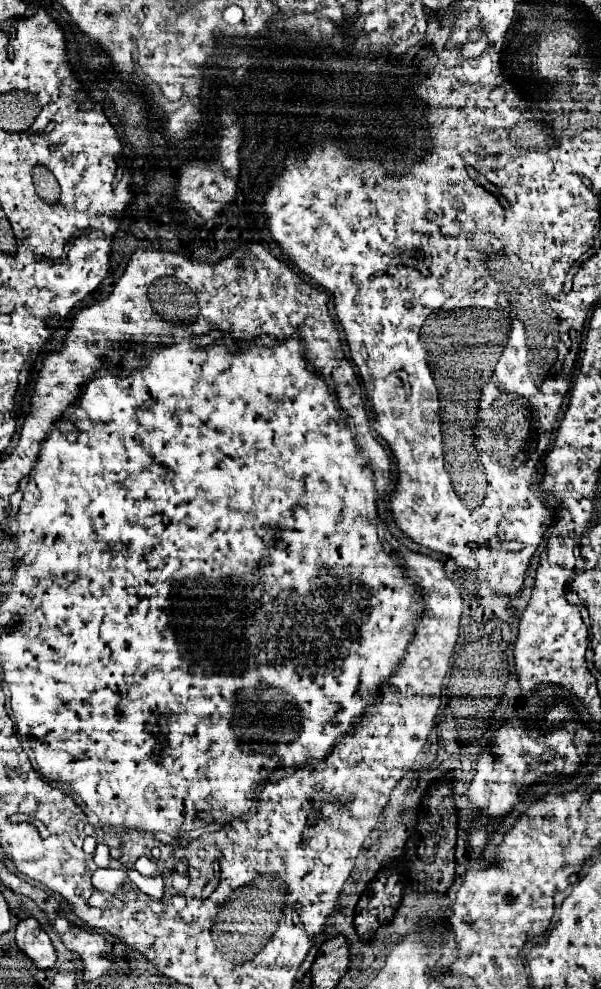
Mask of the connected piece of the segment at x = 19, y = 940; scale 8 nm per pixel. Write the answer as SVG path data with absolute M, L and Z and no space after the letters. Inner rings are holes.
M26 918L16 926L16 946L24 952L38 970L50 970L56 964L54 946L44 930L38 932L38 920Z

